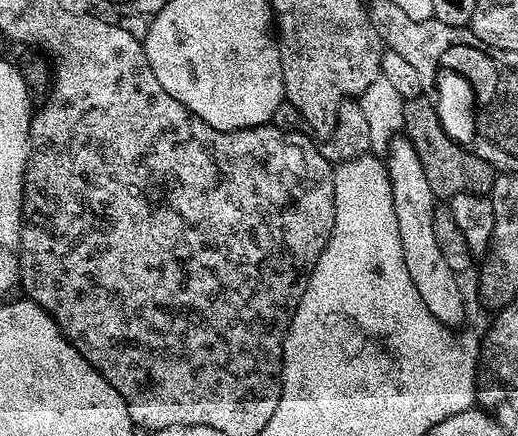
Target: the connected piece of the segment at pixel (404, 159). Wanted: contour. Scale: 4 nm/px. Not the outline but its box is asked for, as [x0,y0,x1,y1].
[384,137,466,328]

